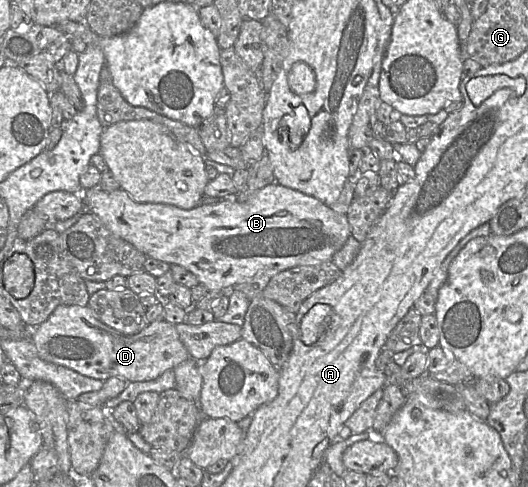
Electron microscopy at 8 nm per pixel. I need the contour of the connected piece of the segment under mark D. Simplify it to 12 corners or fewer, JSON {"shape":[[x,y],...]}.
{"shape":[[88,305],[32,328],[42,360],[102,381],[154,380],[191,358],[161,320],[126,336]]}

